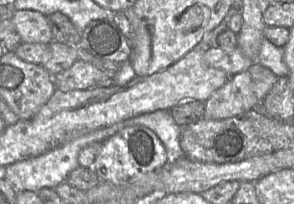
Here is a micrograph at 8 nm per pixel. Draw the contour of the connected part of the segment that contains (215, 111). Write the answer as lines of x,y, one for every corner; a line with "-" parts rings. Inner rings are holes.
254,62
248,70
231,76
222,87
211,94
205,101
203,118
220,120
258,109
277,79
278,76
272,70

